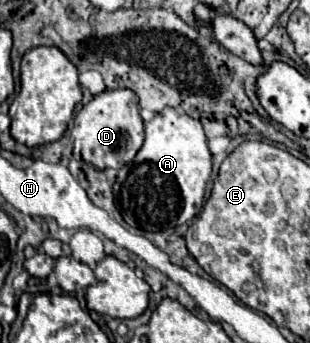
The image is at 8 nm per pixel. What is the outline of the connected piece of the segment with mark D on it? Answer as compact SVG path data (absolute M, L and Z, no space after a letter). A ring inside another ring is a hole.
M104 90L94 96L74 118L72 138L82 146L82 160L104 170L132 162L144 140L144 124L138 112L138 96L132 90Z

